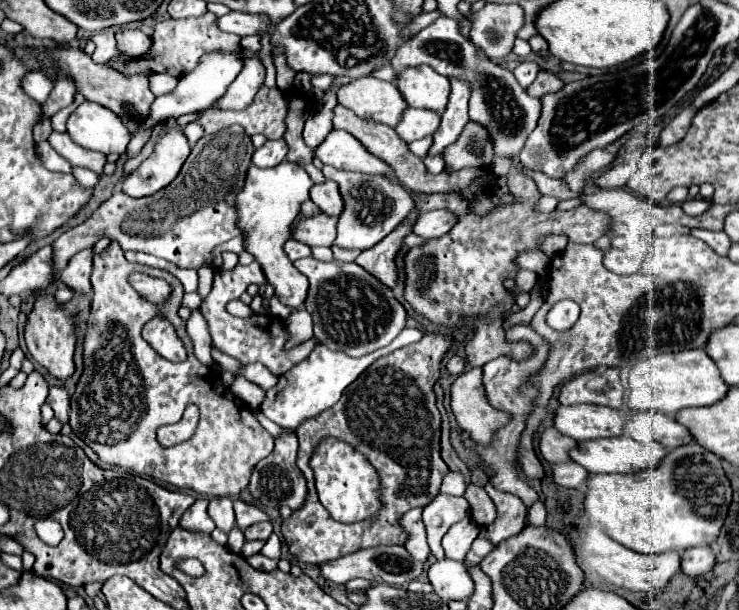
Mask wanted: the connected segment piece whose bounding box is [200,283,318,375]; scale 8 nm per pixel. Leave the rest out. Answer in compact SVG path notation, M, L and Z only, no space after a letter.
M214 283L210 295L206 297L206 301L202 303L202 313L208 321L208 329L210 329L210 337L212 343L226 355L238 359L240 363L264 363L274 375L284 375L286 371L290 371L294 365L298 365L300 361L308 359L308 355L312 353L312 349L318 345L318 339L312 337L304 343L298 343L294 349L284 351L284 343L290 339L288 329L284 325L282 319L274 317L274 315L250 315L246 319L234 317L226 311L226 303L232 299L238 299L244 291L246 285L240 283Z

